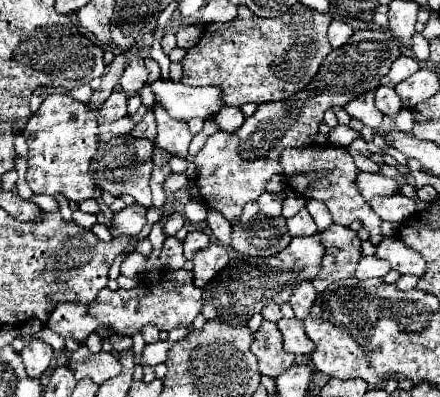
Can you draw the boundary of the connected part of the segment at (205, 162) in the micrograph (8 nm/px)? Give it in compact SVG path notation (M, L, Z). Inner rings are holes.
M389 28L359 30L347 40L347 44L333 50L323 60L311 86L293 94L293 98L259 104L257 112L245 118L243 126L233 134L215 132L209 136L201 152L195 156L199 168L197 186L203 202L221 212L231 224L237 224L243 206L257 200L265 192L269 178L279 172L279 154L289 146L303 148L313 144L317 128L323 122L323 112L331 106L345 106L345 102L359 94L377 88L379 78L389 72L391 62L399 56L401 48Z

